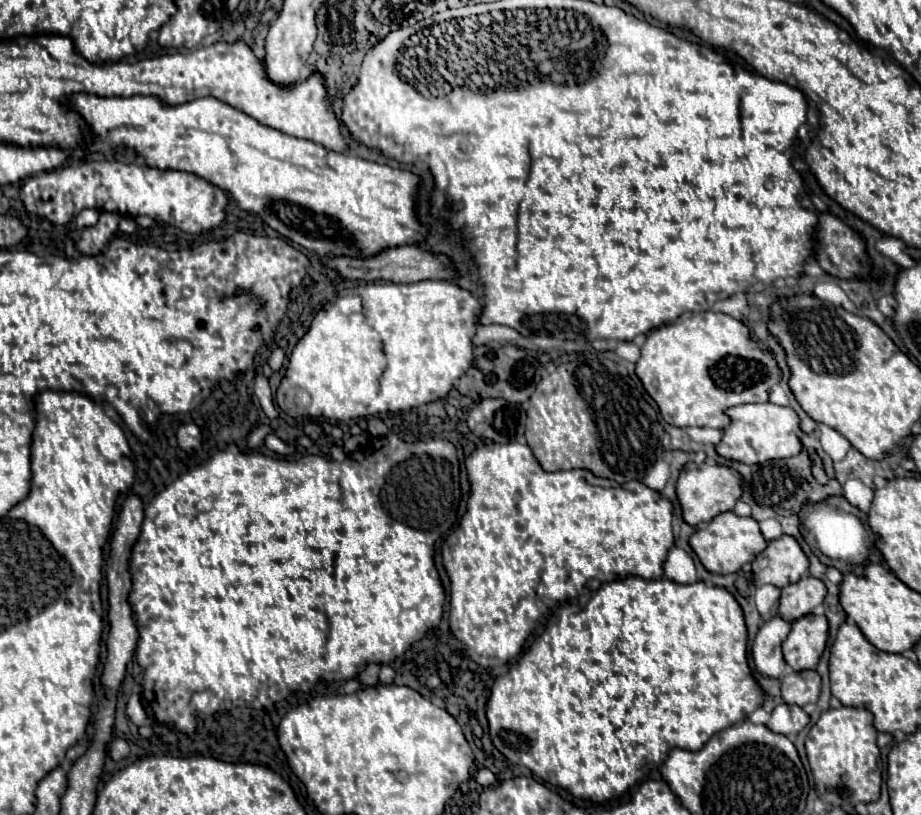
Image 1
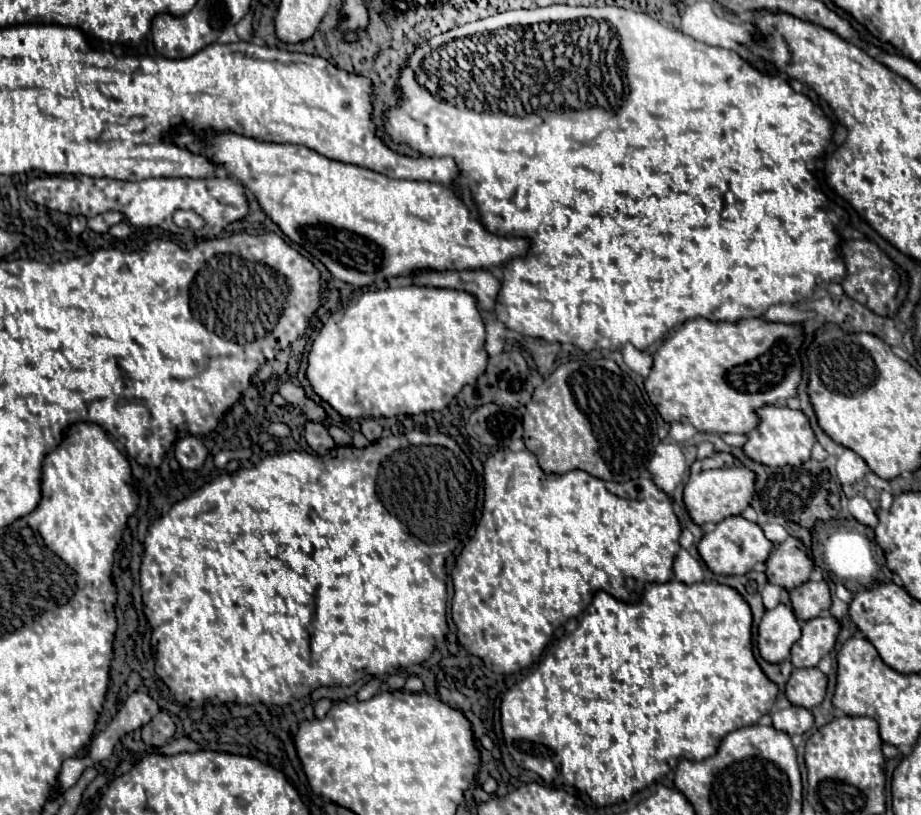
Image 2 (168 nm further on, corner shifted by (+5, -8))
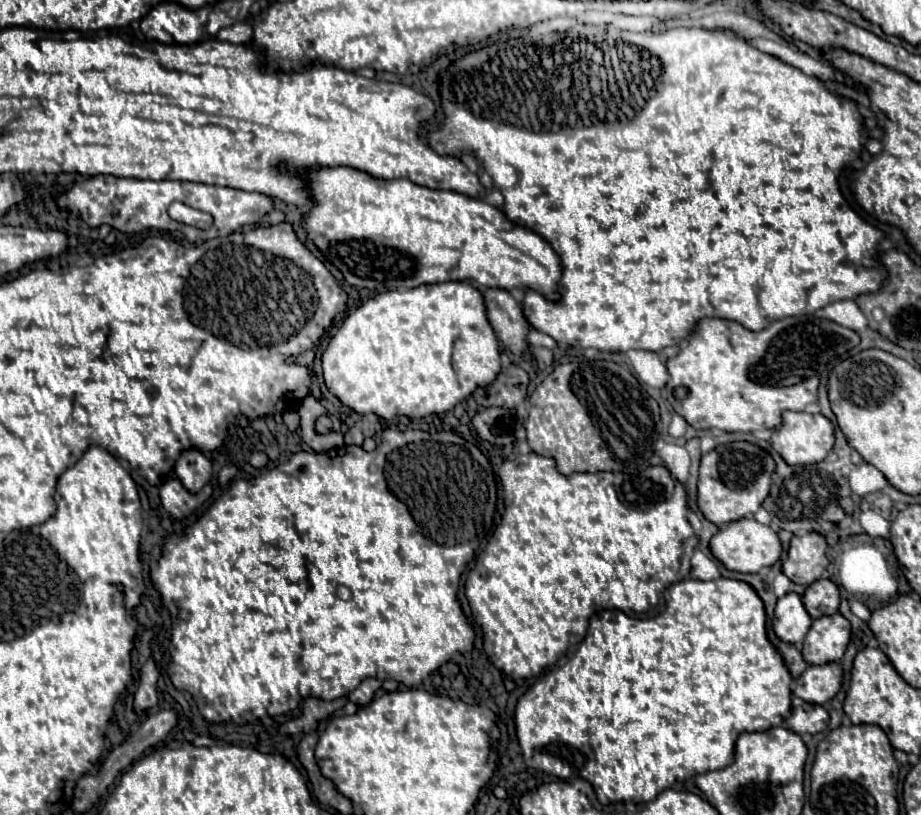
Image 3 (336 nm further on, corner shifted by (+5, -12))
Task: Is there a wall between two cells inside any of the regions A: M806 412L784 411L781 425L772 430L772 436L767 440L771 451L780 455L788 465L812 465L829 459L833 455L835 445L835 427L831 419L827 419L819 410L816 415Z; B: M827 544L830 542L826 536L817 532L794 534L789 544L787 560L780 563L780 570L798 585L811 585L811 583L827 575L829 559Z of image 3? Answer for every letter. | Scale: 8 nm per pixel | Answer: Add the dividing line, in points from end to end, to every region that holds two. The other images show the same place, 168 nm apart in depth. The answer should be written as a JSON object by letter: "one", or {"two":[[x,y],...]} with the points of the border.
{"A":"one","B":"one"}

